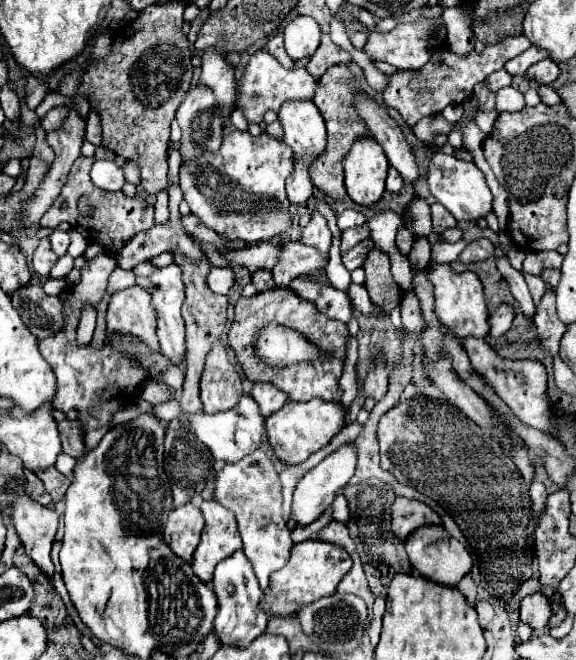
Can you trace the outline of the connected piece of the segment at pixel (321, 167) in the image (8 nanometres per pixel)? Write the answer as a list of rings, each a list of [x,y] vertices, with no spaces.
[[[337,64],[337,66],[331,66],[317,82],[317,90],[315,90],[315,106],[319,108],[321,116],[325,118],[325,124],[327,124],[327,148],[325,152],[315,160],[313,164],[313,170],[311,170],[311,180],[313,184],[323,190],[325,194],[333,196],[333,198],[343,198],[345,196],[345,186],[343,186],[343,158],[347,156],[351,144],[363,136],[363,134],[369,134],[365,122],[357,116],[353,104],[351,104],[351,94],[353,90],[363,90],[361,84],[351,76],[349,68],[343,66],[343,64]]]

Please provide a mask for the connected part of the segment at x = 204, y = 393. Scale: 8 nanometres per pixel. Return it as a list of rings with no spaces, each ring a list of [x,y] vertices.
[[[219,340],[213,344],[201,382],[201,402],[205,402],[207,414],[217,414],[231,410],[235,406],[235,396],[241,396],[241,378],[227,358],[225,344]]]

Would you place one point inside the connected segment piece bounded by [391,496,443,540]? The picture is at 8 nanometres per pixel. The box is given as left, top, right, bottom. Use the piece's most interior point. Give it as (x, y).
(408, 514)

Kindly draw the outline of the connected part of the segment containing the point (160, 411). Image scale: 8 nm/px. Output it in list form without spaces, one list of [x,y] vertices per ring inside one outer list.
[[[169,400],[169,402],[163,402],[163,404],[153,406],[153,414],[155,414],[157,418],[165,420],[165,422],[171,422],[173,418],[183,416],[179,410],[181,410],[181,408],[179,408],[179,402],[177,402],[177,400]]]

